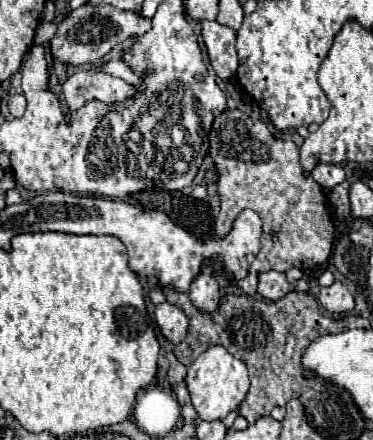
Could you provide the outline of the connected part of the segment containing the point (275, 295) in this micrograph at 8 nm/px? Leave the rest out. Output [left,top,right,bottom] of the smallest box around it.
[258,271,290,301]

